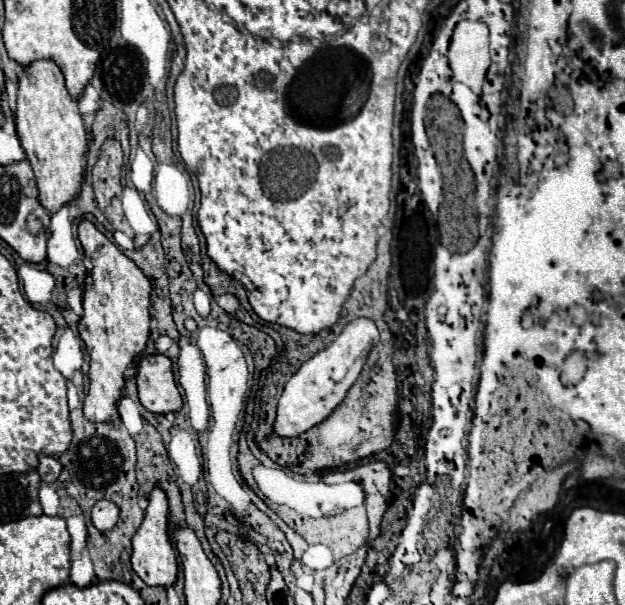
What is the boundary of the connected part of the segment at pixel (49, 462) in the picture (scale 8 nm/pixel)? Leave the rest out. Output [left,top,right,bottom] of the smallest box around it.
[37,454,61,484]

